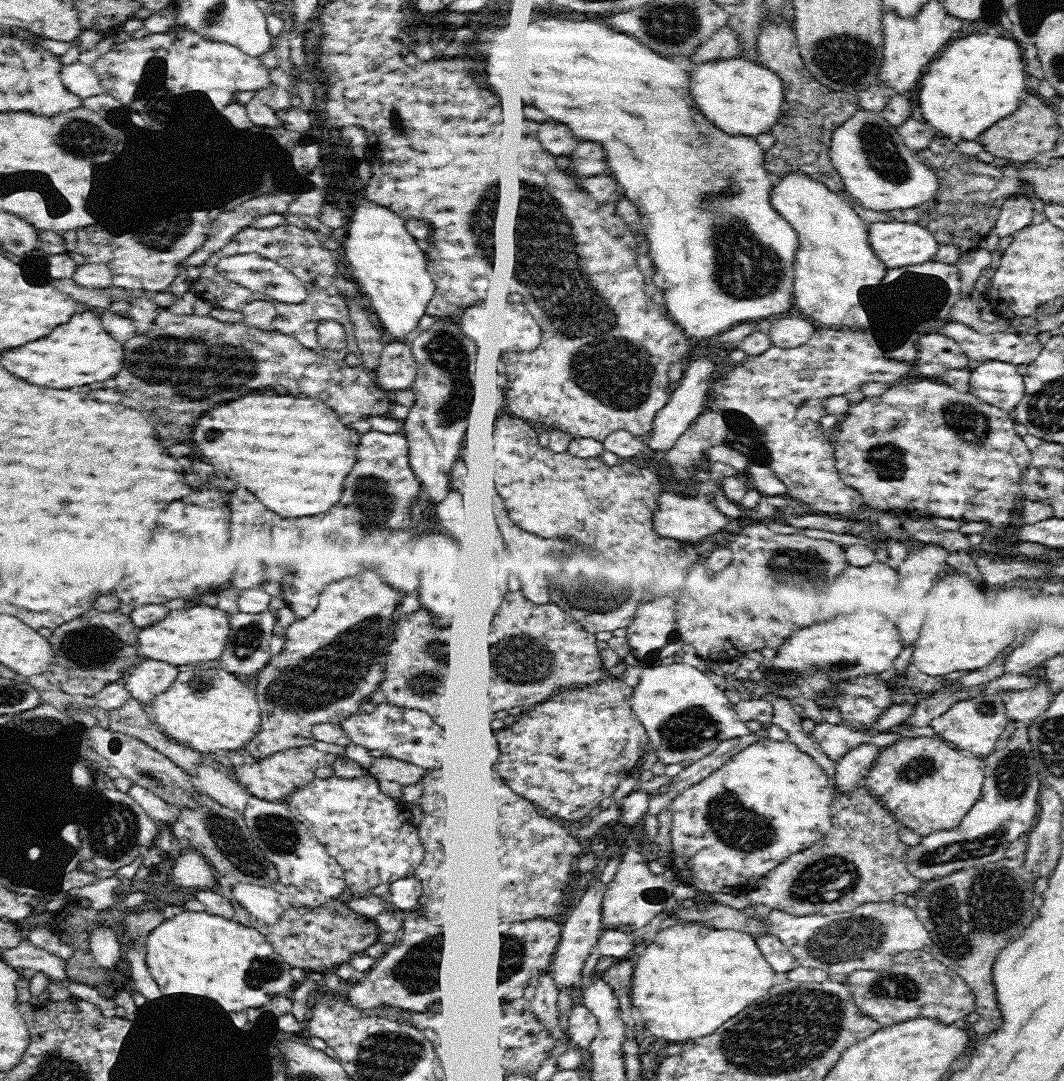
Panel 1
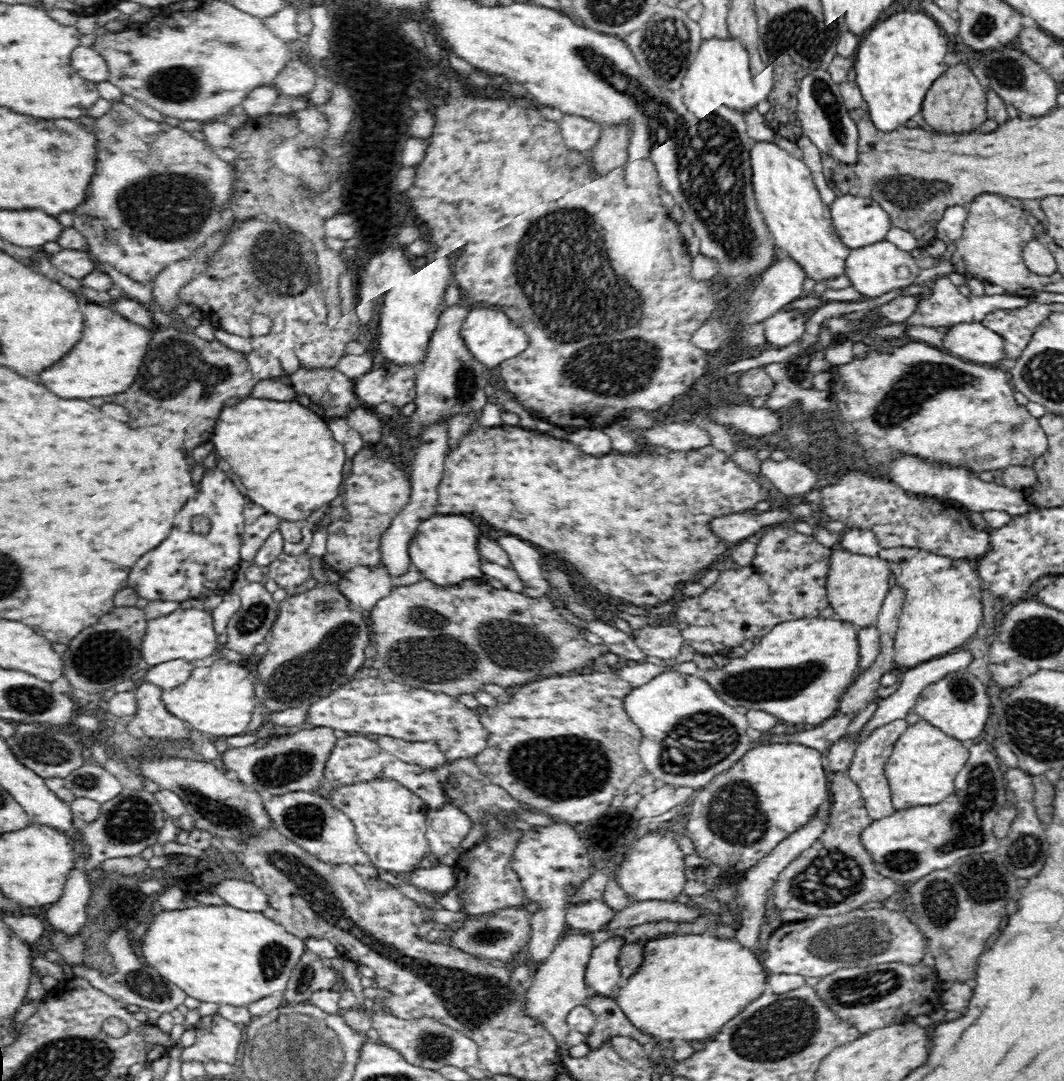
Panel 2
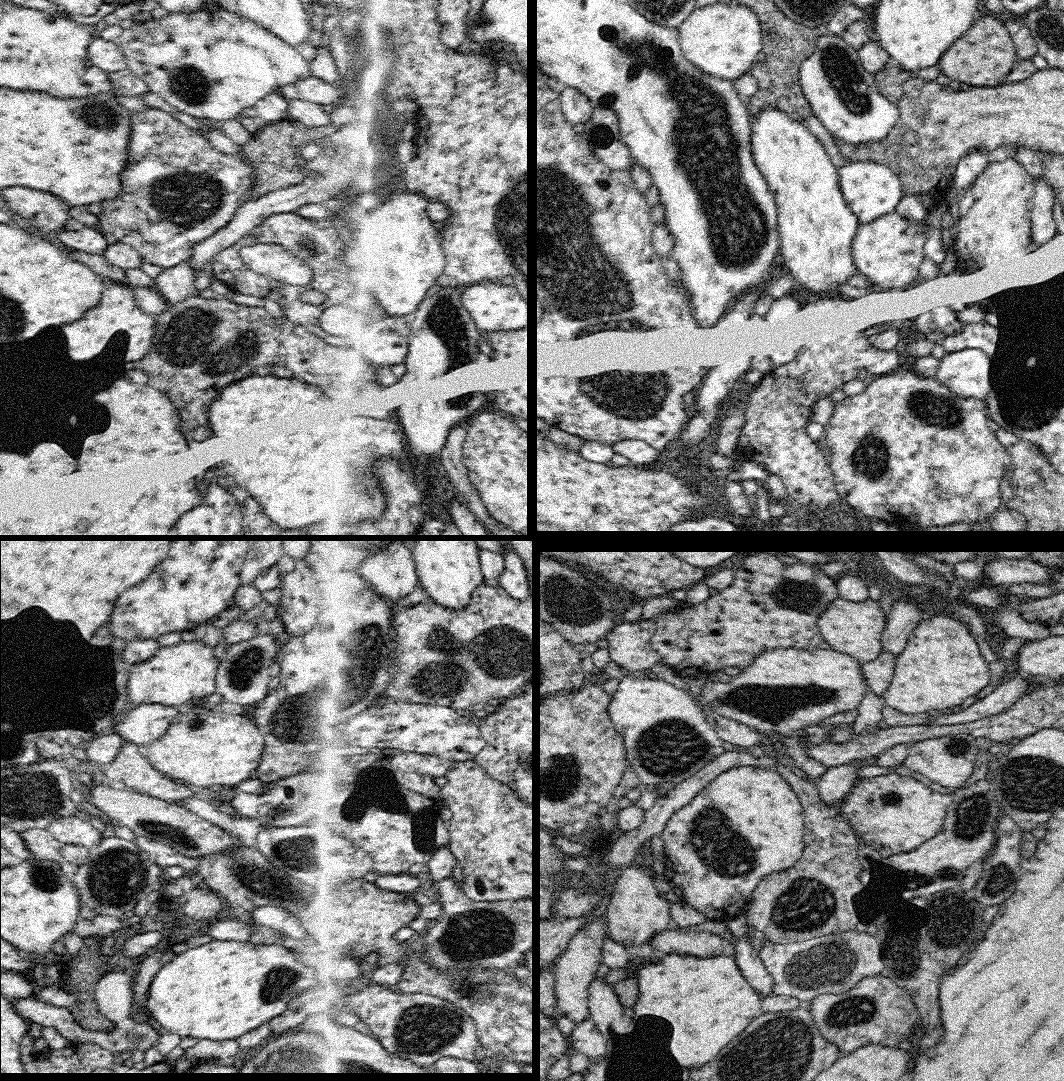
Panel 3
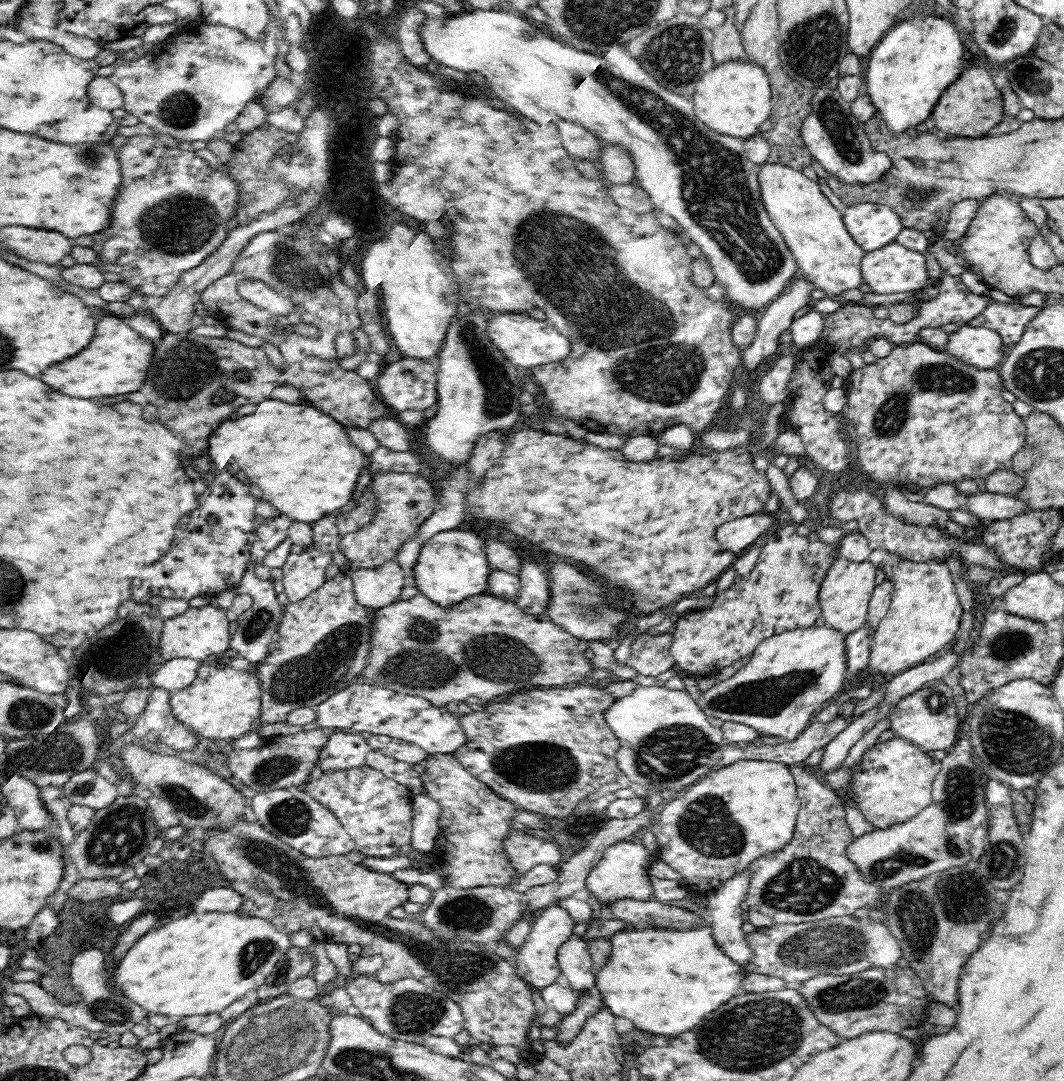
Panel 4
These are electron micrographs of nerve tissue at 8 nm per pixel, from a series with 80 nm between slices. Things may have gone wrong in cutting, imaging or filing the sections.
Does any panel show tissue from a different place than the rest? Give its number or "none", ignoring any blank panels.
none

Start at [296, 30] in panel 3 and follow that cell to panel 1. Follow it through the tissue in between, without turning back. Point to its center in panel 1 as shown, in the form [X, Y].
[217, 13]

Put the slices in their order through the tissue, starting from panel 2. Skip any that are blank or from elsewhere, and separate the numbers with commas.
2, 4, 3, 1

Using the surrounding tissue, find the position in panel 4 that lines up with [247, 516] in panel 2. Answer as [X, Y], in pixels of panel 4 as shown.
[259, 516]

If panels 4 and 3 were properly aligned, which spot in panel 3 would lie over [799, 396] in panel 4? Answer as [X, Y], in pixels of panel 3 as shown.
[768, 423]

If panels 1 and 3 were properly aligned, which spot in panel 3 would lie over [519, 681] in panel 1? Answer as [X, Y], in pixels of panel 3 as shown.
[497, 676]

